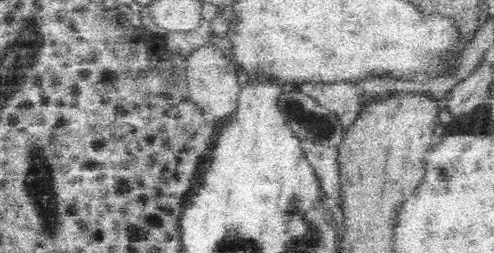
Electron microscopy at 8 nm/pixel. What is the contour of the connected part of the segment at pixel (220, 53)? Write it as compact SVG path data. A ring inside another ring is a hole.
M207 42L193 49L185 59L185 82L190 100L199 105L204 119L215 120L221 116L230 116L238 108L238 98L242 89L237 84L239 77L232 70L231 63L225 58L225 50Z

